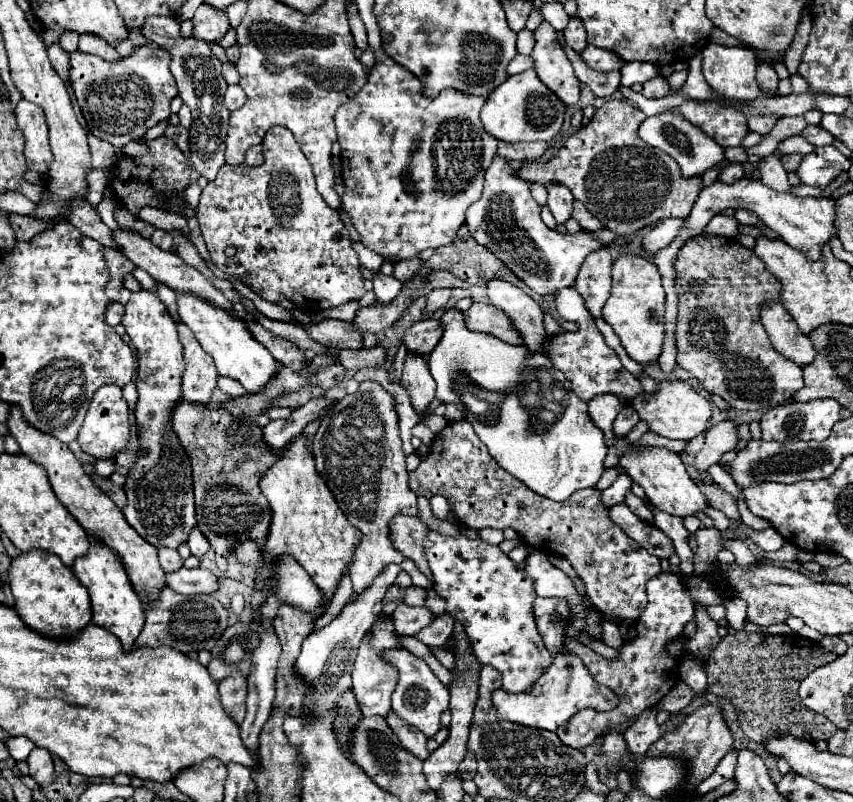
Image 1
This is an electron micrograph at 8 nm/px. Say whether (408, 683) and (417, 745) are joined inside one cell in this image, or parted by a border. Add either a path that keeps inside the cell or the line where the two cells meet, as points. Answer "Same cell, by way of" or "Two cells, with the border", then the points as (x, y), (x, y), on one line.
Two cells, with the border (391, 710), (393, 710), (393, 713), (396, 713), (403, 721), (405, 721), (405, 723), (412, 725), (419, 731), (422, 731), (428, 738)

